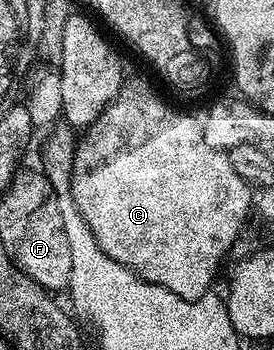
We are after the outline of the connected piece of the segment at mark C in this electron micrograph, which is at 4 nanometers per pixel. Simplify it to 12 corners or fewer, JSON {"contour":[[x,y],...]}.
{"contour":[[127,81],[81,135],[96,244],[194,302],[250,187],[203,123]]}

